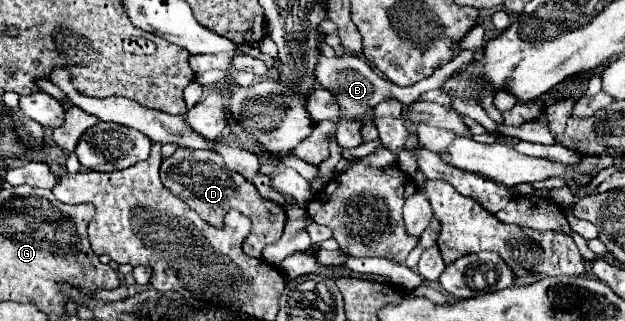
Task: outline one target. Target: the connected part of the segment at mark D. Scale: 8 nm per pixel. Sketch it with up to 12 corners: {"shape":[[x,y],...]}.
{"shape":[[178,148],[162,184],[212,226],[252,220],[244,252],[282,236],[286,212],[212,150]]}

